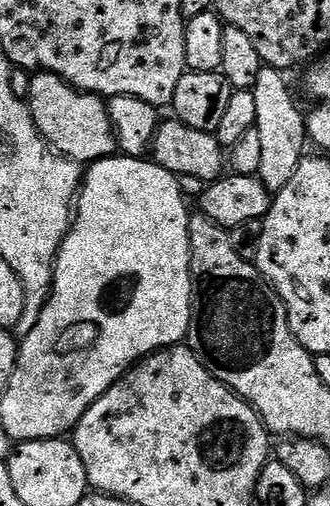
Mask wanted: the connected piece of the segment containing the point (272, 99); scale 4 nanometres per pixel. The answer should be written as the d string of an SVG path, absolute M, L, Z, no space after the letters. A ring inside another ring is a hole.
M264 66L261 74L257 74L253 89L257 102L254 128L261 134L261 170L258 177L273 194L282 190L293 179L297 166L309 148L307 117L304 109L299 109L299 104L283 76L286 75L280 69Z

